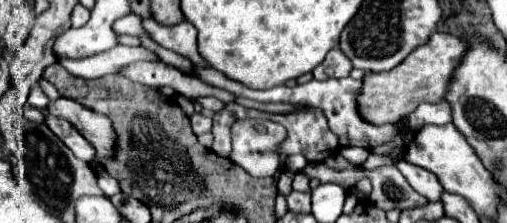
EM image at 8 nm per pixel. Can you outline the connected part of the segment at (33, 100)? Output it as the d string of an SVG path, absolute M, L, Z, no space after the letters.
M33 86L31 94L29 94L29 104L37 110L45 110L47 104L49 104L49 98L43 94L43 90L39 86Z

